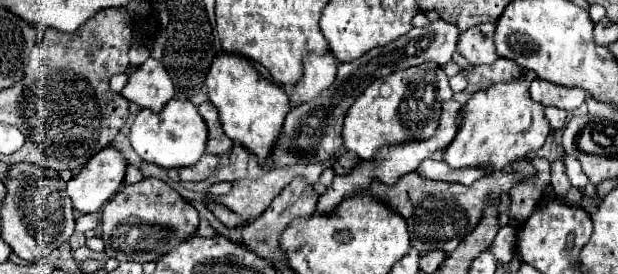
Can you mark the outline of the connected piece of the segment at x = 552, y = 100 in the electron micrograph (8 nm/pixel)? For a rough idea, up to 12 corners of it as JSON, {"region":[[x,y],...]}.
{"region":[[537,78],[529,94],[535,102],[575,110],[587,98],[581,88]]}

